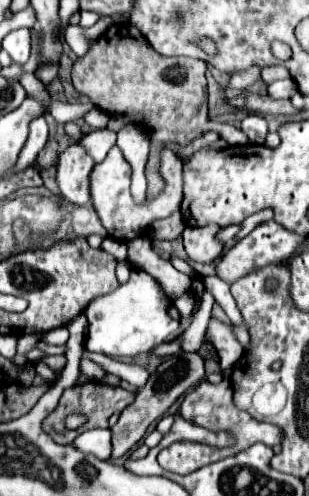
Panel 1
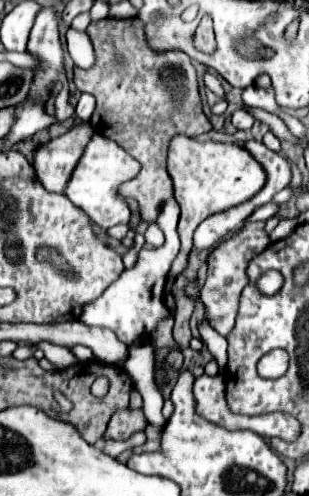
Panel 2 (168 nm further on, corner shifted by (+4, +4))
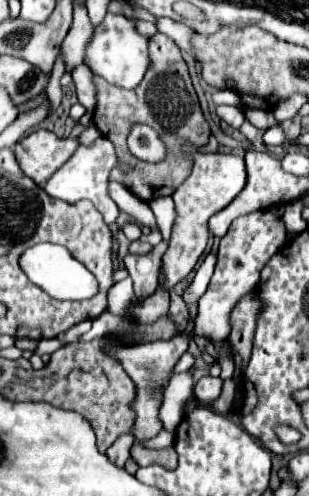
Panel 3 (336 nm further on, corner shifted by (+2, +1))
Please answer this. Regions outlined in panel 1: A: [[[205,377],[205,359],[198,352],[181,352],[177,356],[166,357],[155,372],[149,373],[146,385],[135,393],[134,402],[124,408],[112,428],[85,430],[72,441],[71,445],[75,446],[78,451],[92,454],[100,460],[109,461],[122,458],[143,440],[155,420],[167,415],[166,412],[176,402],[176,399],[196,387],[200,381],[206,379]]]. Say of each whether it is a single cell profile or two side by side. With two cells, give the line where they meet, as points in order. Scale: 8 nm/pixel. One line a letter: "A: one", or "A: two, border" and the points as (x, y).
A: two, border (109, 429), (110, 444), (110, 458)

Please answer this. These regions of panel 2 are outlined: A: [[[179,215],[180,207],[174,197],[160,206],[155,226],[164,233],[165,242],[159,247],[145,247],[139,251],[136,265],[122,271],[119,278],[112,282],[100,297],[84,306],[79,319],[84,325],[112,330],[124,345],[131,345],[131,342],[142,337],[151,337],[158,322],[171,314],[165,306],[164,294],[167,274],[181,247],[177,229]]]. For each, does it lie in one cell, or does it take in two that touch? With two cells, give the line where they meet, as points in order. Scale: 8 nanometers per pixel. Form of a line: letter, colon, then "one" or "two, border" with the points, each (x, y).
A: one

